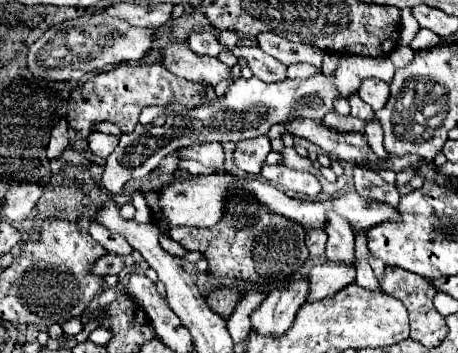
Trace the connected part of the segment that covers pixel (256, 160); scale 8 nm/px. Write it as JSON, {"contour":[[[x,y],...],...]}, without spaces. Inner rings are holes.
{"contour":[[[256,136],[250,140],[242,140],[236,144],[234,150],[234,164],[248,172],[248,174],[260,174],[260,168],[264,164],[264,158],[270,152],[270,140],[266,136]]]}

